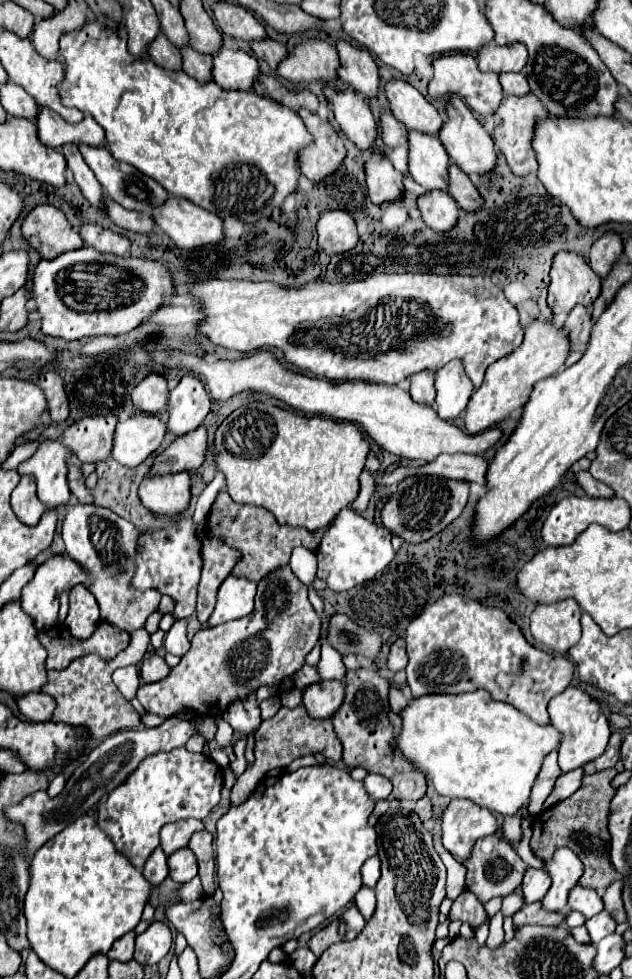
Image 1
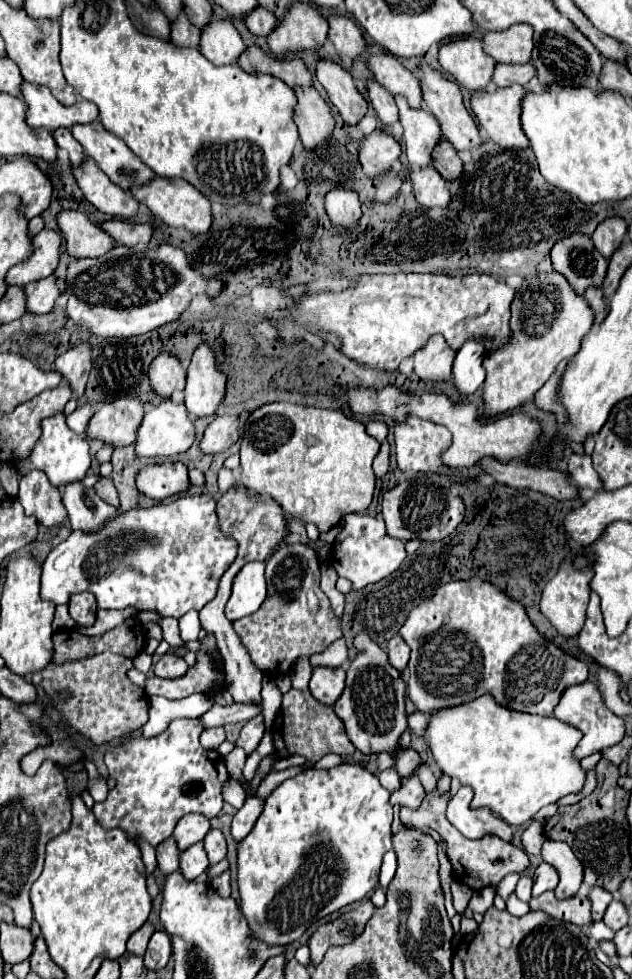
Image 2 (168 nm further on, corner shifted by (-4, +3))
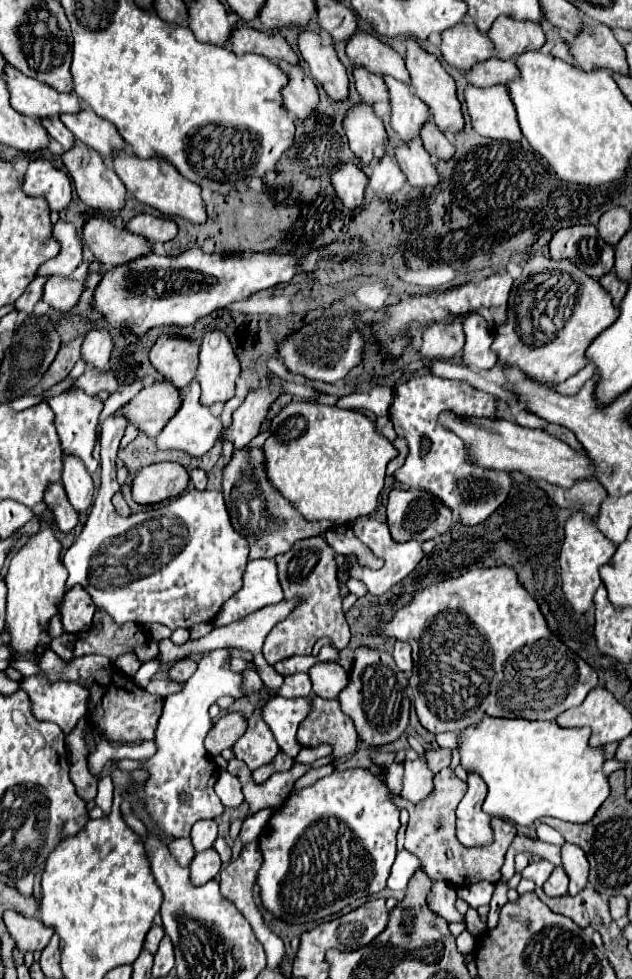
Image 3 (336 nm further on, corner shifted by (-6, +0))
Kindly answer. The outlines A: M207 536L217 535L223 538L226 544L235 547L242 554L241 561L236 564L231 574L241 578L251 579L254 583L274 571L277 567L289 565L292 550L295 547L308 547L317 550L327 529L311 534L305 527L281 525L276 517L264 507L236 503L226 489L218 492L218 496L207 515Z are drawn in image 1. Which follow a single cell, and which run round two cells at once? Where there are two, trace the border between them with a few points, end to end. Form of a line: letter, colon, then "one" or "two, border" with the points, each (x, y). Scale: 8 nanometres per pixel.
A: one

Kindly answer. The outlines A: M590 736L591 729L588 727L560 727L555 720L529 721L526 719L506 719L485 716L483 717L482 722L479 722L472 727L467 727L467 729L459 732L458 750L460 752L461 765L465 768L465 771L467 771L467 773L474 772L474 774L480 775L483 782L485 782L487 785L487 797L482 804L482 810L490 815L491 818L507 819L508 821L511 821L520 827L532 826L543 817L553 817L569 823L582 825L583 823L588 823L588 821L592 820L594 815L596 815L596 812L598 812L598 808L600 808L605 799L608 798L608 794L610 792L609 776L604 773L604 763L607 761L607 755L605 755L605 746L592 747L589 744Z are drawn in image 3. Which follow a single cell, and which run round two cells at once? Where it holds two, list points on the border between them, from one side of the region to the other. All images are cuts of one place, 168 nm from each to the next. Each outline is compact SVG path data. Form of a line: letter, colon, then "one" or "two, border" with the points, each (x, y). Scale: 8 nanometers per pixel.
A: one

